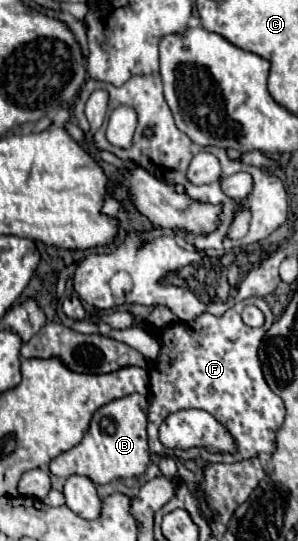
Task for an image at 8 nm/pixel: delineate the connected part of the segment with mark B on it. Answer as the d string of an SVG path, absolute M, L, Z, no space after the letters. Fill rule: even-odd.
M133 393L121 399L115 399L99 407L91 419L89 431L73 449L57 455L49 469L53 475L67 479L69 475L85 475L95 485L105 485L115 479L137 477L145 473L149 465L149 445L147 445L147 397Z

